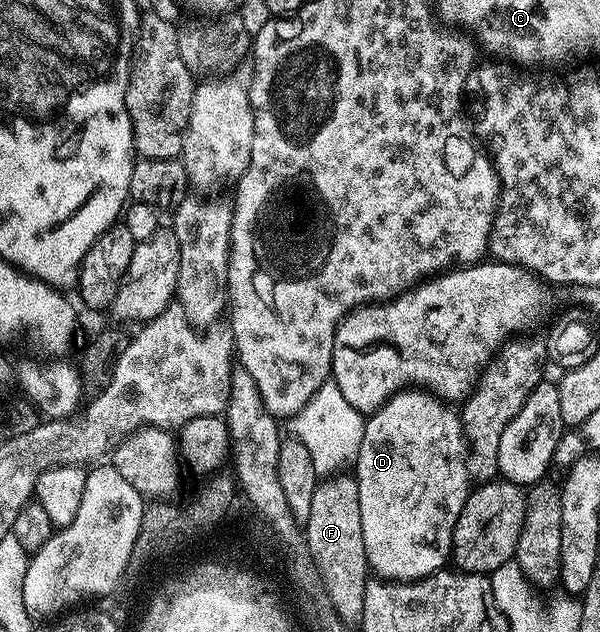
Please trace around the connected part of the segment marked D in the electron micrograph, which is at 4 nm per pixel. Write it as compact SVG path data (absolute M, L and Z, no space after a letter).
M407 387L401 393L395 393L374 413L366 417L366 430L364 431L364 443L360 443L360 451L356 462L356 476L358 478L358 490L360 491L360 528L364 531L364 555L366 564L374 569L379 578L388 581L421 581L423 577L431 577L433 573L445 570L452 554L452 535L456 531L456 523L464 511L466 502L470 500L472 484L472 469L468 464L468 444L466 435L462 430L462 418L459 410L453 404L447 403L441 397L421 388Z

